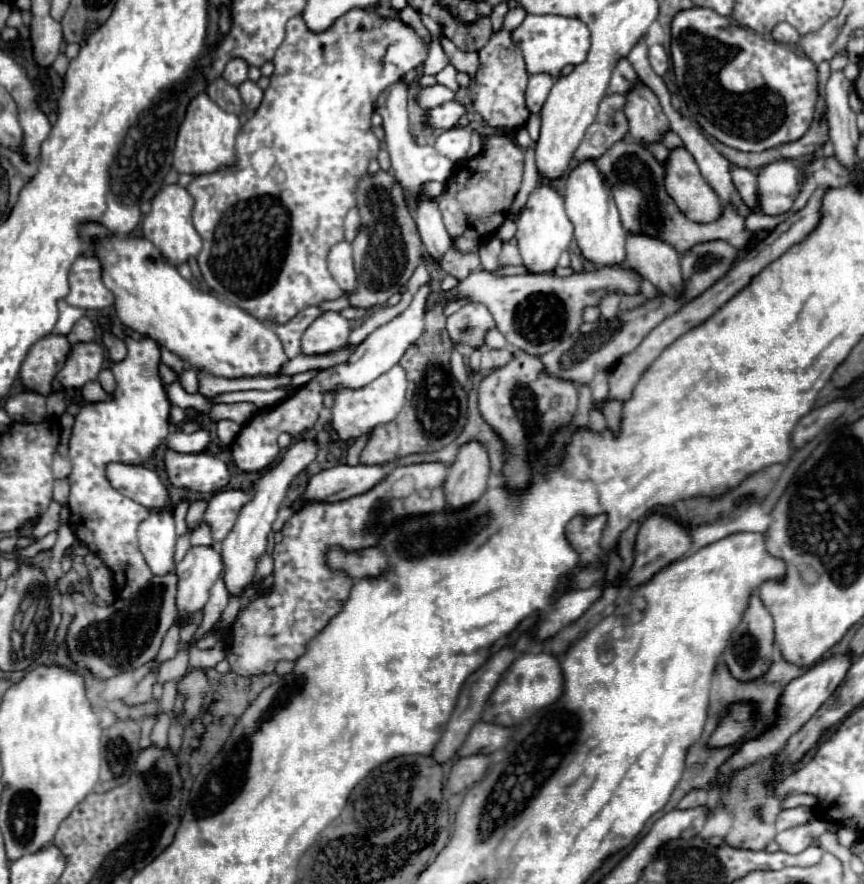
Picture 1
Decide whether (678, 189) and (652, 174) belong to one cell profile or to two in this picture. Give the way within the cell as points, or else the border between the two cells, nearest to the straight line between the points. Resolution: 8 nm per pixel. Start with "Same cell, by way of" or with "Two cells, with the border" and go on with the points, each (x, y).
Two cells, with the border (663, 164), (664, 186), (667, 193), (681, 210), (681, 213), (693, 223), (707, 224), (720, 219), (724, 210), (724, 204)

